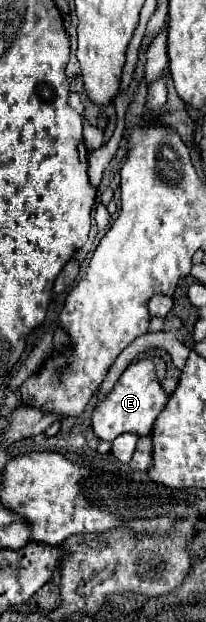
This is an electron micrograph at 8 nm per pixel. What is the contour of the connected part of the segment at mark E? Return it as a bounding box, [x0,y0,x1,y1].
[92,359,168,441]

